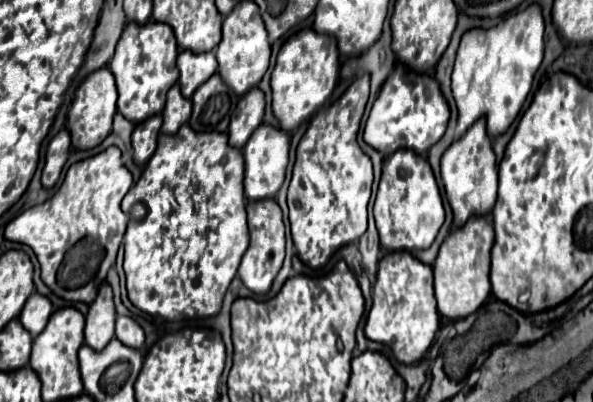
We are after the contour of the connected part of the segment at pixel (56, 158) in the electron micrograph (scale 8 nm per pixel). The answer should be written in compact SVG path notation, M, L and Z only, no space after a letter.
M61 129L49 143L47 147L47 155L45 155L45 167L43 167L43 175L41 175L41 183L45 189L51 189L63 171L63 165L69 157L69 147L71 147L71 139L69 139L69 131Z

